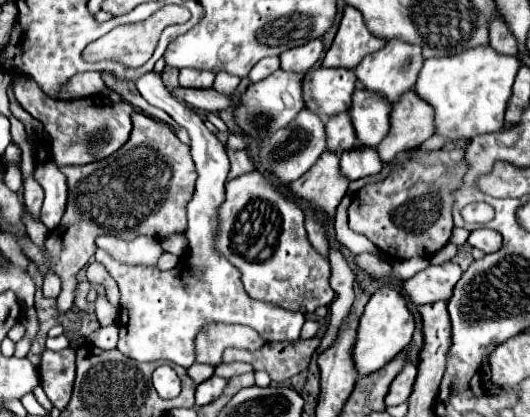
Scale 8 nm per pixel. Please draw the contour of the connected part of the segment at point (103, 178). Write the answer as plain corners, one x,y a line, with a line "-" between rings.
138,110
132,114
132,126
128,142
116,150
116,154
92,164
62,168
68,178
70,196
60,226
48,232
48,256
42,254
30,238
18,238
22,252
38,264
42,274
52,268
60,276
62,292
58,296
58,314
74,306
78,286
76,274
96,252
94,240
98,234
114,234
124,240
146,234
162,240
168,234
186,230
186,204
192,198
196,182
190,146
182,144
168,124

